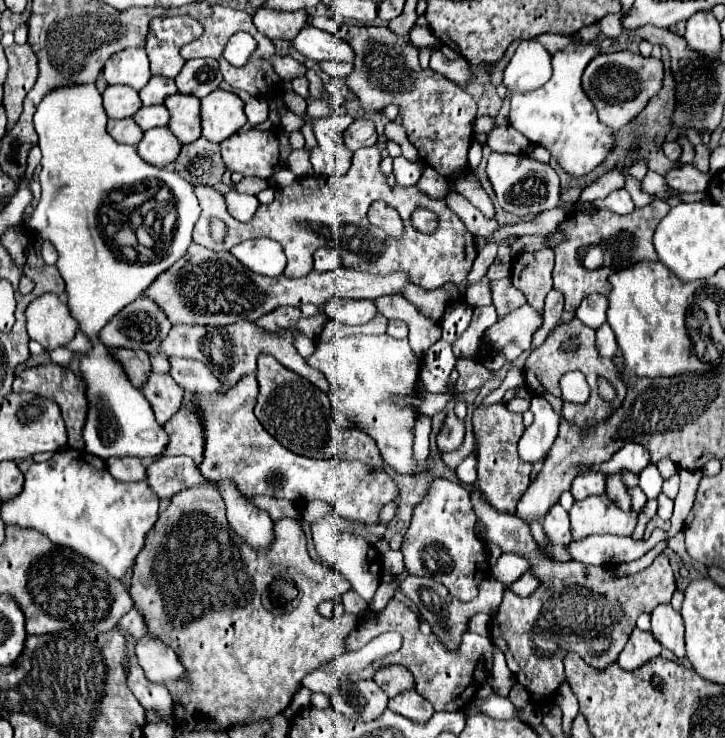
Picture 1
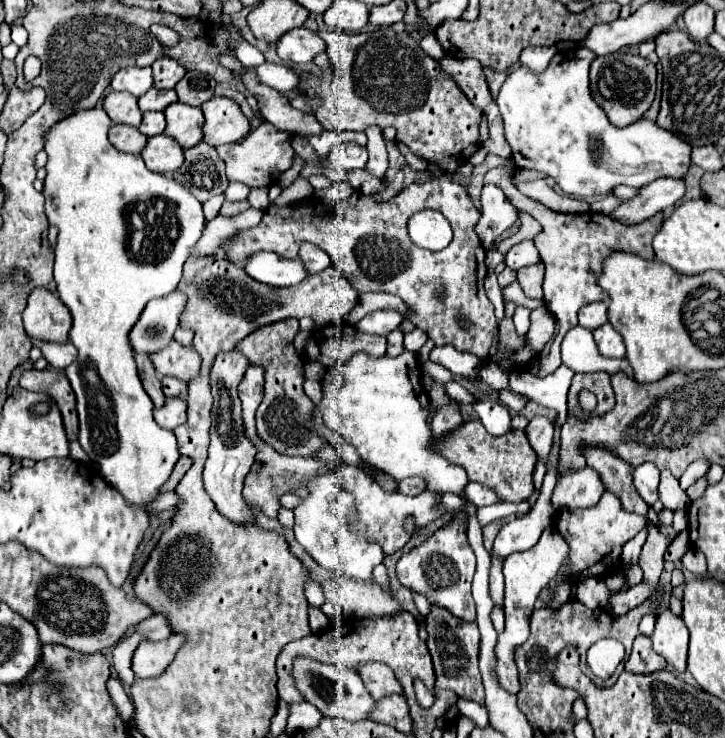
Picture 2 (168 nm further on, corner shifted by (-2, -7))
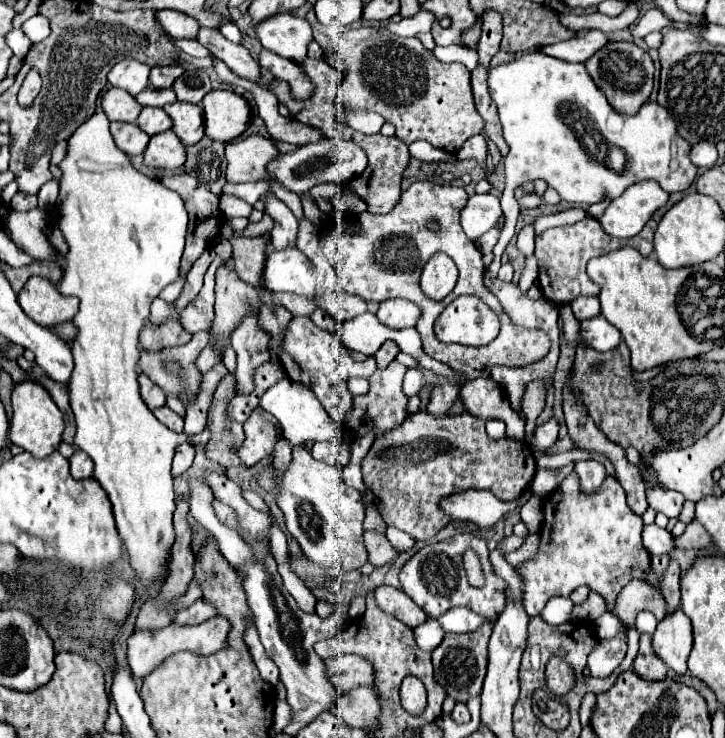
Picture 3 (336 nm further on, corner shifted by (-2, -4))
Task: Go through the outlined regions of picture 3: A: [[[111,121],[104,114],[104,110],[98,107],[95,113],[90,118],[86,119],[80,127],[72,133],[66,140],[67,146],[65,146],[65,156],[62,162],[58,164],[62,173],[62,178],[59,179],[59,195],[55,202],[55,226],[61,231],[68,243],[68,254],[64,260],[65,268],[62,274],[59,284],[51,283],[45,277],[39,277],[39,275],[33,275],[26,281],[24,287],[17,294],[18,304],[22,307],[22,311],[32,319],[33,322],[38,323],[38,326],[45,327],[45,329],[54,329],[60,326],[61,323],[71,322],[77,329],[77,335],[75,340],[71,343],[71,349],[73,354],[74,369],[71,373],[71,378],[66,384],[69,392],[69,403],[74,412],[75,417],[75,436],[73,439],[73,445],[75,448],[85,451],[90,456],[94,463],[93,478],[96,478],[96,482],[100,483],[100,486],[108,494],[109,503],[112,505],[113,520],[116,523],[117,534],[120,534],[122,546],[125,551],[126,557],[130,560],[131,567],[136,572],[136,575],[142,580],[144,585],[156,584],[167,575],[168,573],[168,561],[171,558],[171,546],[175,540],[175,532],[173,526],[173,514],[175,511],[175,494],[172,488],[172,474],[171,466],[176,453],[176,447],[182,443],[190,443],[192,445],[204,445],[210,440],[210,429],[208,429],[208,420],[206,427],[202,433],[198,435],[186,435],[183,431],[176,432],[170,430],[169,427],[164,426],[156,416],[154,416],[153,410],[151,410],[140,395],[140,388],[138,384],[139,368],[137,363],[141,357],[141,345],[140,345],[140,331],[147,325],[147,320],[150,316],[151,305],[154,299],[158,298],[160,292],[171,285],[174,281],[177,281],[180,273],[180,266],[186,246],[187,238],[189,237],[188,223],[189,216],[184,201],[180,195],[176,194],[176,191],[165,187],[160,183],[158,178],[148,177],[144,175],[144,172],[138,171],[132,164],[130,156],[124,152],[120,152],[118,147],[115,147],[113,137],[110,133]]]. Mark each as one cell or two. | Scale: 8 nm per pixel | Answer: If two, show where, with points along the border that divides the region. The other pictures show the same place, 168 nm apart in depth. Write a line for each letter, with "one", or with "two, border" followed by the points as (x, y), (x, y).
A: two, border (57, 284), (57, 289), (62, 294), (73, 295), (78, 299), (78, 309), (71, 322)

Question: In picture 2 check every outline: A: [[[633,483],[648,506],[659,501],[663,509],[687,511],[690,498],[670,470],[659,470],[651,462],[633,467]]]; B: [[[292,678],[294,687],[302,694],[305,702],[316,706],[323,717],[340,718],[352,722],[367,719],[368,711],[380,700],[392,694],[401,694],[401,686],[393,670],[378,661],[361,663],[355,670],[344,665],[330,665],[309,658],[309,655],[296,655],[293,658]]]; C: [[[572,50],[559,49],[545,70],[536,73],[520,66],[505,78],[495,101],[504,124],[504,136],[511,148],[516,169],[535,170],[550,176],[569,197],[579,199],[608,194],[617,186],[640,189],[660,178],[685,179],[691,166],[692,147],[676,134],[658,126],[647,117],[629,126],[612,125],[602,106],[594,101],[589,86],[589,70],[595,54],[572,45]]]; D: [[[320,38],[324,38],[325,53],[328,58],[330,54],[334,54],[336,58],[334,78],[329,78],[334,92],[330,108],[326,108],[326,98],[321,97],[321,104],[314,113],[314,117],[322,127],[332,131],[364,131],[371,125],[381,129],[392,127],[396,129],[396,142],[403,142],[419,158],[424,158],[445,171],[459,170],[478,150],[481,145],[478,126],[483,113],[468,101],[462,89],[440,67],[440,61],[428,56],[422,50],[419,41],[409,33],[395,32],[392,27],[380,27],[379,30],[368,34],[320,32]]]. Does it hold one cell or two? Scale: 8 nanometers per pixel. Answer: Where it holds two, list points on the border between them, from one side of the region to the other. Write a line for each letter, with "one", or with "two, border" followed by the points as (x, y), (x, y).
A: two, border (661, 470), (658, 482), (659, 500)
B: two, border (355, 670), (364, 688), (374, 701)
C: one
D: one

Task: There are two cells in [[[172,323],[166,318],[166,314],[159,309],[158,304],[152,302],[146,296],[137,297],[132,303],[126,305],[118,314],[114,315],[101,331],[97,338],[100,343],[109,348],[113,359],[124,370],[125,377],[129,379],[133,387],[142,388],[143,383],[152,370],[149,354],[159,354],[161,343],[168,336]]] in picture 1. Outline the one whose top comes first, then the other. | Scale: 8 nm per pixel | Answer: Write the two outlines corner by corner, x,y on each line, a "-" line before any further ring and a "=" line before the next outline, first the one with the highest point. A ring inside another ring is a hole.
146,296
137,297
132,303
126,305
118,314
114,315
101,331
97,338
108,348
126,348
146,351
149,354
159,354
161,343
168,336
172,323
166,314
159,309
158,304
=
109,348
109,351
113,359
122,367
125,377
129,379
133,387
142,388
149,371
152,370
149,353
126,348

